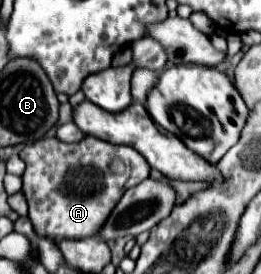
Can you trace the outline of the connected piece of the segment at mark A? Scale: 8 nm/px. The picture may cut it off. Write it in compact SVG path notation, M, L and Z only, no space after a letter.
M93 136L83 142L61 142L57 138L43 138L27 144L19 156L27 164L23 180L23 196L29 206L29 220L41 238L59 244L61 240L93 238L107 222L115 202L123 190L137 186L149 176L147 160L129 146L117 146Z

